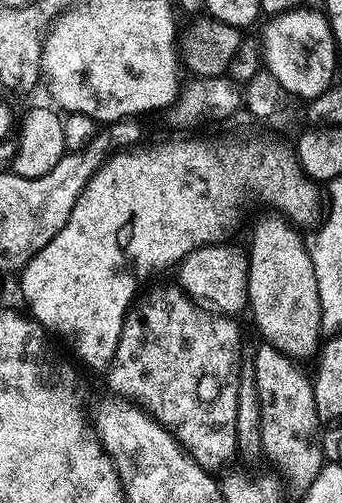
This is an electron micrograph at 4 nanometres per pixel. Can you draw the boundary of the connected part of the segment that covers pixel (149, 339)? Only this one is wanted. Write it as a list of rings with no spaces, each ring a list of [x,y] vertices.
[[[175,284],[173,286],[164,285],[161,289],[152,289],[144,298],[142,297],[129,308],[128,315],[124,318],[124,326],[122,327],[122,335],[118,339],[118,347],[114,351],[112,360],[106,370],[108,385],[120,396],[117,398],[139,407],[148,416],[154,418],[158,424],[164,426],[175,437],[176,442],[183,447],[185,453],[194,458],[202,468],[217,471],[216,469],[222,468],[231,457],[235,458],[237,456],[236,416],[238,415],[238,387],[240,386],[240,362],[242,360],[242,354],[240,354],[240,329],[232,322],[235,320],[231,316],[219,311],[213,311],[211,308],[197,303],[184,289],[177,287]]]

